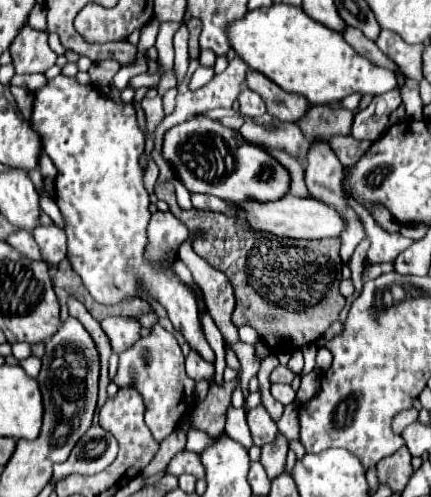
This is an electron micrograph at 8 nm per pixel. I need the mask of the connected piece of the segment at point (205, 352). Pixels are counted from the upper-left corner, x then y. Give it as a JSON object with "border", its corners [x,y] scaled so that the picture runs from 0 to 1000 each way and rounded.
{"border":[[[137,151],[118,159],[109,175],[81,183],[81,207],[67,247],[95,272],[100,300],[132,340],[128,392],[132,392],[132,416],[151,445],[151,469],[160,481],[155,521],[169,545],[188,557],[211,598],[239,614],[271,614],[295,602],[318,602],[323,581],[332,577],[350,602],[369,606],[387,622],[401,658],[429,674],[443,702],[452,702],[476,726],[499,730],[499,710],[466,674],[452,594],[401,545],[406,521],[387,517],[383,525],[360,529],[336,517],[346,388],[332,376],[332,336],[327,336],[336,268],[323,256],[313,215],[262,207],[220,171],[206,167],[193,171],[174,155]]]}

